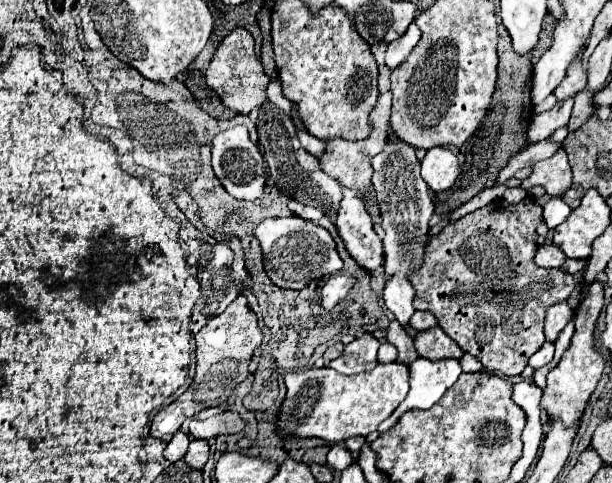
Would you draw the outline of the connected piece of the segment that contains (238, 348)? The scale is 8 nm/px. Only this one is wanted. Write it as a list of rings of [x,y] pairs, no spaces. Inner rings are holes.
[[[239,294],[219,316],[211,318],[195,336],[197,340],[197,374],[191,386],[169,406],[161,408],[151,420],[151,436],[169,442],[173,434],[181,428],[185,418],[199,414],[203,408],[219,406],[225,402],[233,388],[247,378],[247,368],[253,358],[253,352],[263,342],[263,332],[257,322],[257,314],[249,308],[247,296]]]

